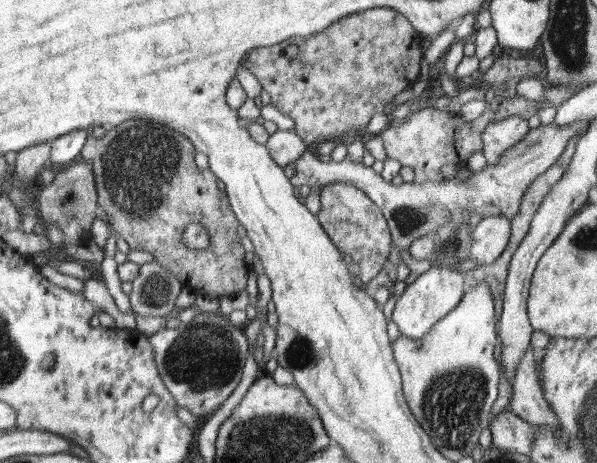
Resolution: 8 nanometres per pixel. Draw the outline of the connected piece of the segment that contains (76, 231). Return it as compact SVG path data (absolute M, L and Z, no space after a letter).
M85 160L70 164L64 167L64 170L55 174L52 183L45 186L40 192L40 198L36 203L39 211L41 222L46 224L56 224L56 228L62 228L64 241L62 245L72 246L72 244L84 244L89 240L89 231L94 217L98 214L98 190L96 190L96 182L94 182L94 170L92 164Z

